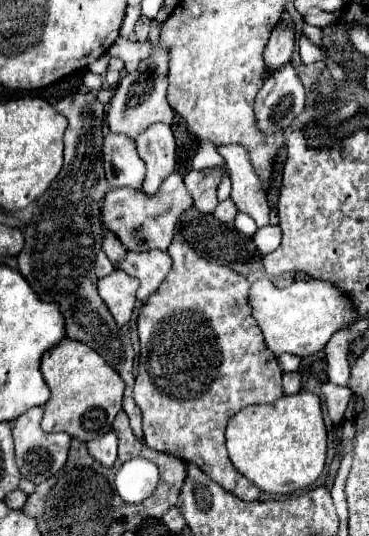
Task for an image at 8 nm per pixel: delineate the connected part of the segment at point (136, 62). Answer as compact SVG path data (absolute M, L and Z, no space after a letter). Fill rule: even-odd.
M117 38L115 44L109 48L109 54L123 58L127 72L133 72L148 61L151 56L151 44L149 42L133 42L127 38Z

